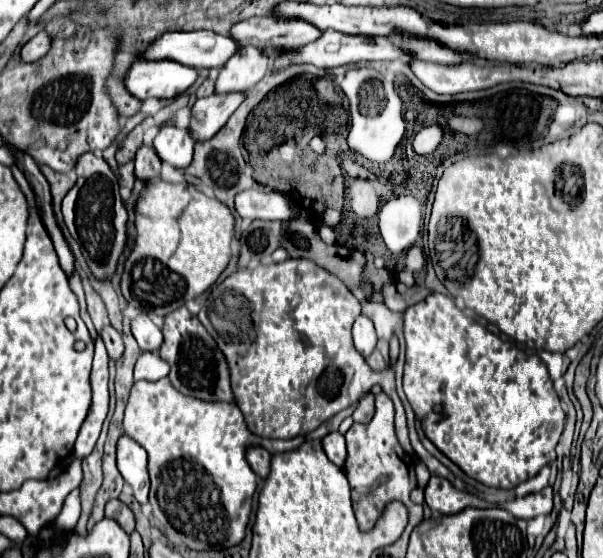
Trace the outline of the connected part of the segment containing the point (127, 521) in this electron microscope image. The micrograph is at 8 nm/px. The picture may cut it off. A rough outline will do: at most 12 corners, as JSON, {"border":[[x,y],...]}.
{"border":[[120,499],[108,501],[106,517],[126,533],[134,531],[134,513]]}

